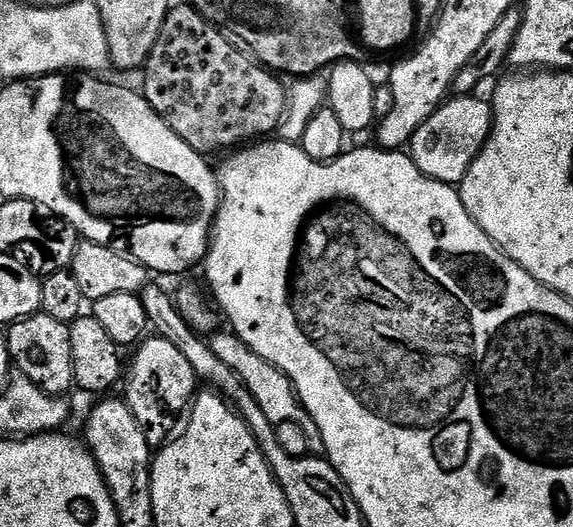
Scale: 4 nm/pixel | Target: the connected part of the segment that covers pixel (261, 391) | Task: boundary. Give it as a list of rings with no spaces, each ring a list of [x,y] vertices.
[[[214,332],[211,337],[211,346],[215,355],[219,355],[219,359],[223,359],[223,363],[227,363],[227,367],[231,371],[235,371],[235,375],[244,383],[247,391],[255,399],[255,403],[259,403],[259,407],[263,407],[263,415],[267,415],[267,419],[271,419],[274,426],[279,423],[299,423],[299,427],[303,427],[303,432],[307,434],[307,447],[310,454],[324,454],[323,435],[319,435],[319,427],[315,423],[315,419],[311,419],[311,415],[297,400],[297,393],[294,391],[292,383],[276,367],[267,363],[267,359],[255,355],[255,351],[251,351],[251,347],[247,347],[247,343],[240,341],[236,333],[221,332]]]

